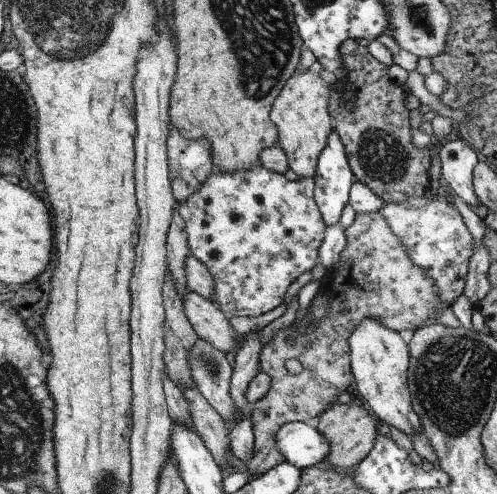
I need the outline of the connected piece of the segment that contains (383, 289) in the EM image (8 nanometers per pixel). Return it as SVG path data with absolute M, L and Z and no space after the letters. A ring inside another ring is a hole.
M380 212L356 213L354 221L345 228L347 243L342 250L338 262L333 269L329 270L326 278L322 281L321 290L327 295L329 305L327 314L321 321L311 323L308 314L302 318L300 324L294 327L294 322L287 328L280 329L272 336L272 340L261 347L259 356L260 370L266 371L271 378L271 385L264 398L257 400L249 409L248 417L253 422L255 436L255 449L253 457L244 463L244 469L254 473L254 477L266 473L281 462L285 461L284 455L277 449L276 433L281 426L296 421L307 421L309 418L318 416L320 412L326 410L332 402L341 401L348 397L353 389L355 376L351 371L351 352L349 350L349 338L354 329L367 318L371 318L382 326L388 327L394 332L404 332L404 330L416 330L435 318L439 311L448 308L442 302L434 279L430 278L425 270L411 261L409 252L404 246L401 238L394 234L389 222ZM294 338L296 342L290 346L287 340ZM289 358L296 358L303 366L298 375L291 375L286 371L284 363Z

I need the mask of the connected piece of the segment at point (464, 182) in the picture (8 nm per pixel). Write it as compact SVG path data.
M457 136L448 138L441 148L441 176L470 208L480 202L473 187L473 170L480 161L480 154Z

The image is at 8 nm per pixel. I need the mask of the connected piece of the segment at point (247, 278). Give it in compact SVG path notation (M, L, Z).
M262 164L249 171L222 173L214 170L188 200L179 203L189 249L210 271L215 282L214 304L228 316L260 316L283 303L288 286L319 261L319 248L325 235L324 219L314 198L315 180L287 180Z

